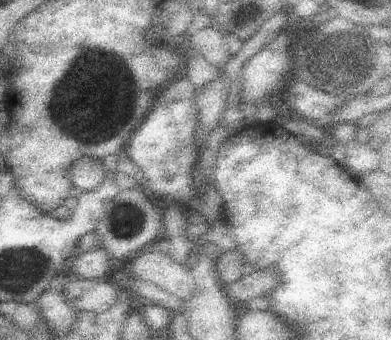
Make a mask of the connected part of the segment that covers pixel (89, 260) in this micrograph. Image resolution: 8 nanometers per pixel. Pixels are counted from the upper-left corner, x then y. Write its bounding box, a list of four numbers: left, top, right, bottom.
[70,247,114,281]

